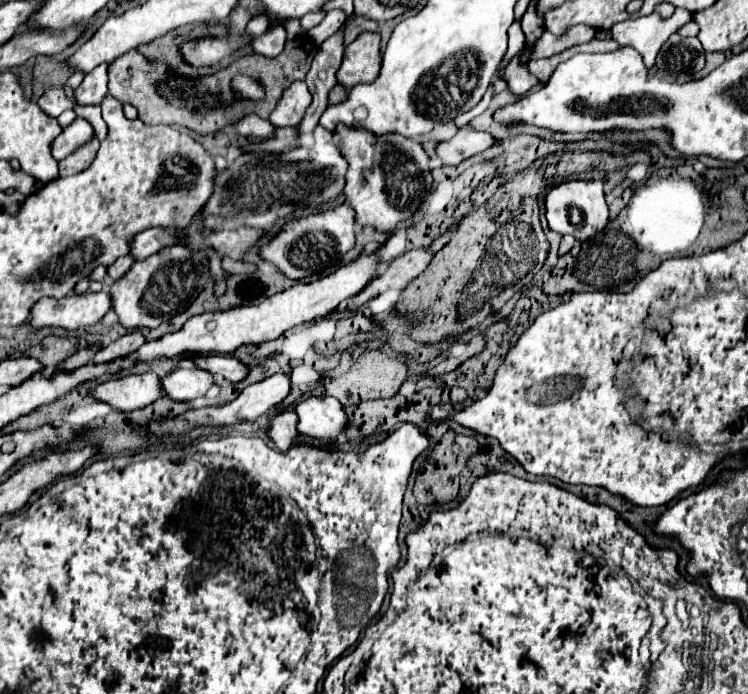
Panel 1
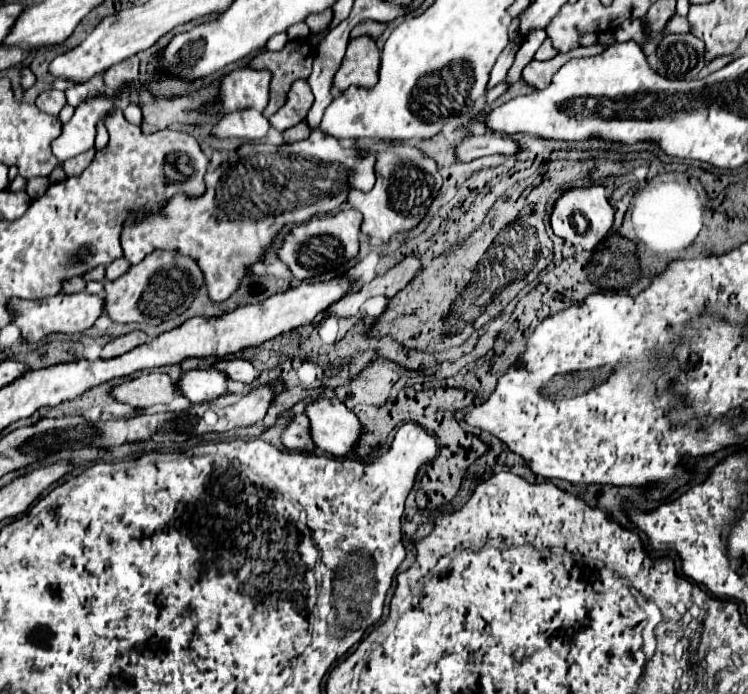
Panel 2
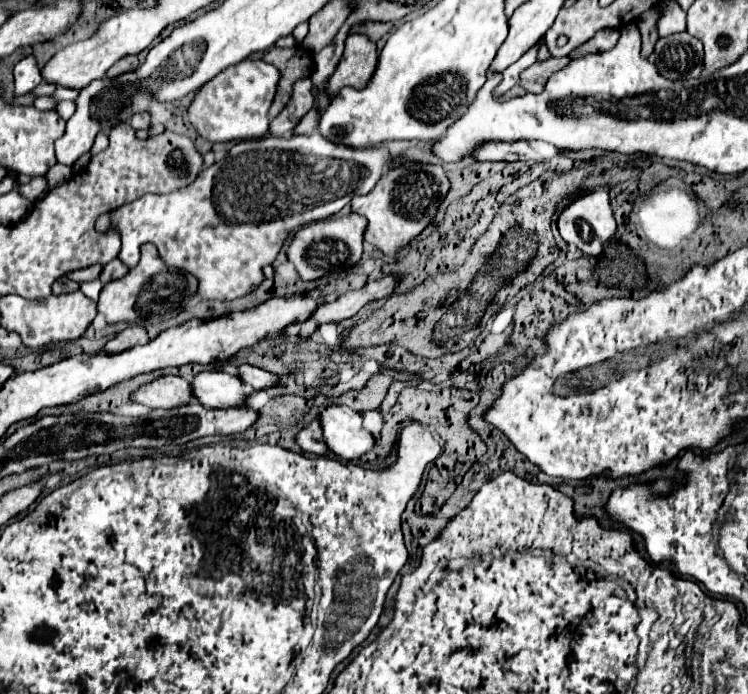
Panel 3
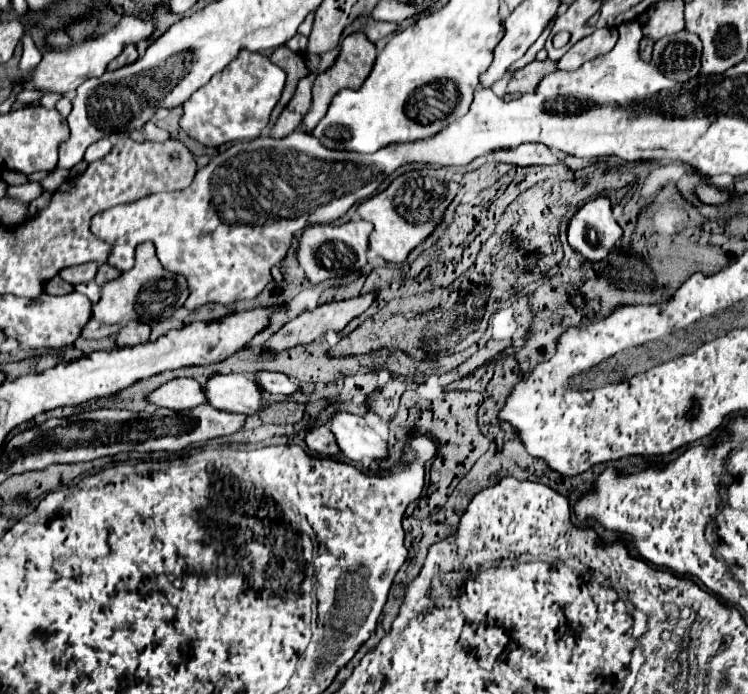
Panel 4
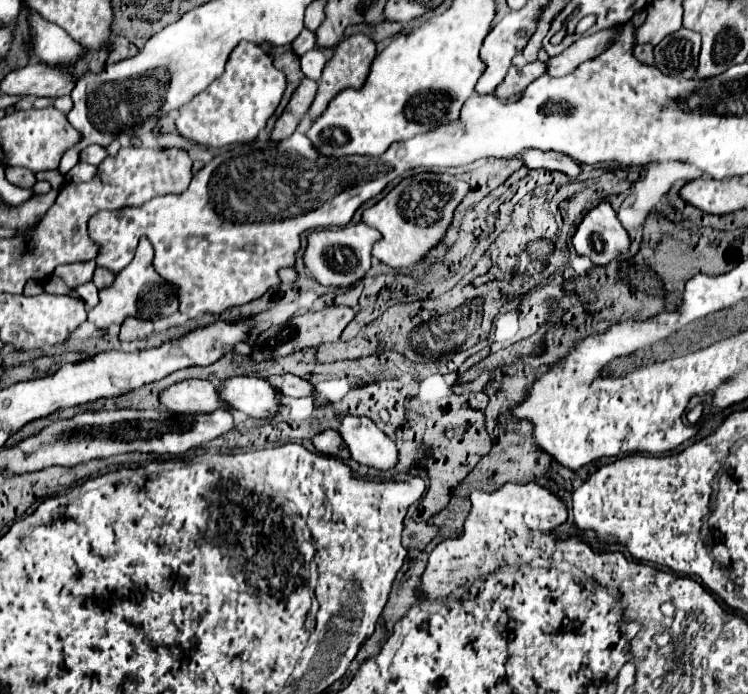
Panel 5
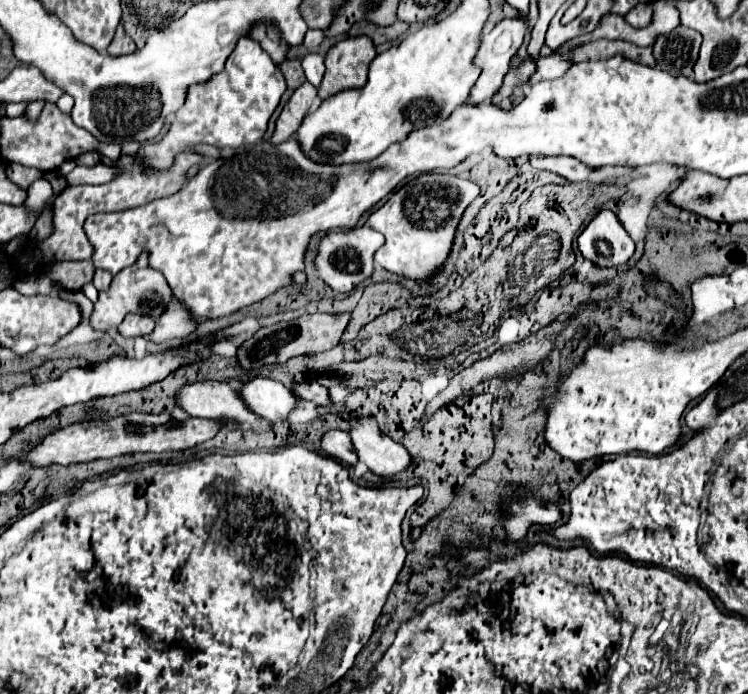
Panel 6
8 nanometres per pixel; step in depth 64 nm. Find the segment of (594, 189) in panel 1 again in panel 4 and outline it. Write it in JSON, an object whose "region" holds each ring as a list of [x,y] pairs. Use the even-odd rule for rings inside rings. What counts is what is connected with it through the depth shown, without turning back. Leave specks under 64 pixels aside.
{"region":[[[608,198],[584,204],[570,220],[568,244],[590,262],[600,262],[622,240],[624,230],[612,216]]]}

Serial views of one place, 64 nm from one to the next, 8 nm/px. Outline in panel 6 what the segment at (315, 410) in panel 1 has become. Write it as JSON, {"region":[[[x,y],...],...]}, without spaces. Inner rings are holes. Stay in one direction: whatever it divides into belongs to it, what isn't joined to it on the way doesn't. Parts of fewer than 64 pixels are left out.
{"region":[[[372,418],[352,420],[350,438],[360,462],[364,462],[378,476],[396,476],[414,462],[410,452],[402,444],[382,434]]]}

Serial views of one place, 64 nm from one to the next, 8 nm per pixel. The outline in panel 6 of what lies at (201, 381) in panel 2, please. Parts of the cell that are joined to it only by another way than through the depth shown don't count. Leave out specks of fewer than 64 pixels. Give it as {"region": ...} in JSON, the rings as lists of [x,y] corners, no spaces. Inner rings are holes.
{"region":[[[254,378],[240,388],[240,394],[248,408],[252,408],[258,416],[270,422],[284,422],[290,418],[292,410],[298,406],[300,398],[292,388],[282,382],[270,378]]]}

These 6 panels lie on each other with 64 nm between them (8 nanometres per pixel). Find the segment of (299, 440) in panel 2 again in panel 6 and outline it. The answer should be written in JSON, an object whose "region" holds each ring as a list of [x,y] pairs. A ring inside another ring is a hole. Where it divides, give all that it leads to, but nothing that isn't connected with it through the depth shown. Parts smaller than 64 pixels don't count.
{"region":[[[332,430],[326,432],[322,436],[322,450],[336,458],[342,460],[348,466],[356,466],[358,464],[358,454],[354,454],[354,444],[350,442],[350,434],[348,432],[340,432],[340,430]]]}

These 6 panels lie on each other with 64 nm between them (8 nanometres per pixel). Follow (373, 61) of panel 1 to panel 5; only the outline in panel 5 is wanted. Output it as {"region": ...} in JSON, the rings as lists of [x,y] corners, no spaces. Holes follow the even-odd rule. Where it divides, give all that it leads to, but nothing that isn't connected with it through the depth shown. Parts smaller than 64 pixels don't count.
{"region":[[[354,34],[350,38],[344,38],[336,48],[334,48],[334,56],[326,62],[324,66],[324,72],[322,72],[322,78],[318,82],[318,94],[316,94],[316,100],[310,108],[310,118],[318,118],[322,114],[322,110],[328,106],[328,102],[344,88],[362,88],[366,78],[368,78],[368,70],[370,70],[370,64],[376,56],[376,46],[374,42],[366,36],[366,34]]]}

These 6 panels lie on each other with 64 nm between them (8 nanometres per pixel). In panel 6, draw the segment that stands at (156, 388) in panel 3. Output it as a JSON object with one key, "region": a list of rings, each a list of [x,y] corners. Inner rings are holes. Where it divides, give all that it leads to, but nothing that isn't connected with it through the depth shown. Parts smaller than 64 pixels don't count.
{"region":[[[194,382],[184,386],[178,394],[178,406],[196,418],[248,424],[254,432],[272,430],[270,422],[246,410],[242,398],[238,398],[238,388],[232,388],[228,382]]]}

